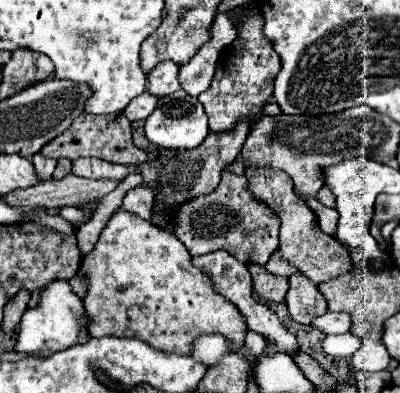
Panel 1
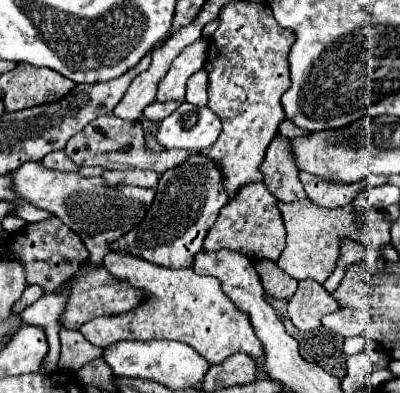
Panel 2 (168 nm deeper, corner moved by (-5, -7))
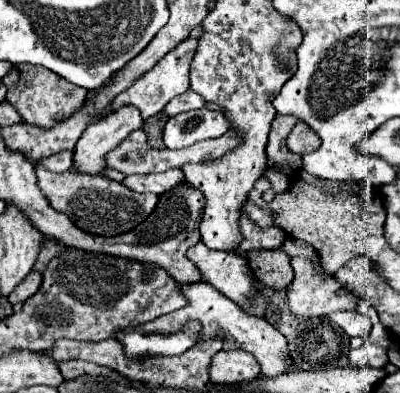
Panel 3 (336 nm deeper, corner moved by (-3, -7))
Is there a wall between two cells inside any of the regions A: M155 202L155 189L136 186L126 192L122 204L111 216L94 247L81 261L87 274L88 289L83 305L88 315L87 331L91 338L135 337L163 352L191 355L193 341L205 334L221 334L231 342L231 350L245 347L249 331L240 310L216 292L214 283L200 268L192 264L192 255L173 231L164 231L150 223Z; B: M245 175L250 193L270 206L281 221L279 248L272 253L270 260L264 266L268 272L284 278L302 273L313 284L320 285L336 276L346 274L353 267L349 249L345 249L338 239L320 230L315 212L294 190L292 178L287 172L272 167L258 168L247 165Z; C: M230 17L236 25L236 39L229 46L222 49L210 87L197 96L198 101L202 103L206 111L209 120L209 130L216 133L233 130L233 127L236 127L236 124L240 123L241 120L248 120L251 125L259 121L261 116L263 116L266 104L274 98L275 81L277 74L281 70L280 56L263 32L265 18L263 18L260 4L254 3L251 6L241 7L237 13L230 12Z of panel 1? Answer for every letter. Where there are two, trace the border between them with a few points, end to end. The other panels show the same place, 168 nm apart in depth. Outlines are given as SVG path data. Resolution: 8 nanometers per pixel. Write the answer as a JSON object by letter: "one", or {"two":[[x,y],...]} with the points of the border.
{"A":{"two":[[119,209],[130,211],[149,221]]},"B":{"two":[[279,248],[280,256],[299,272]]},"C":"one"}

